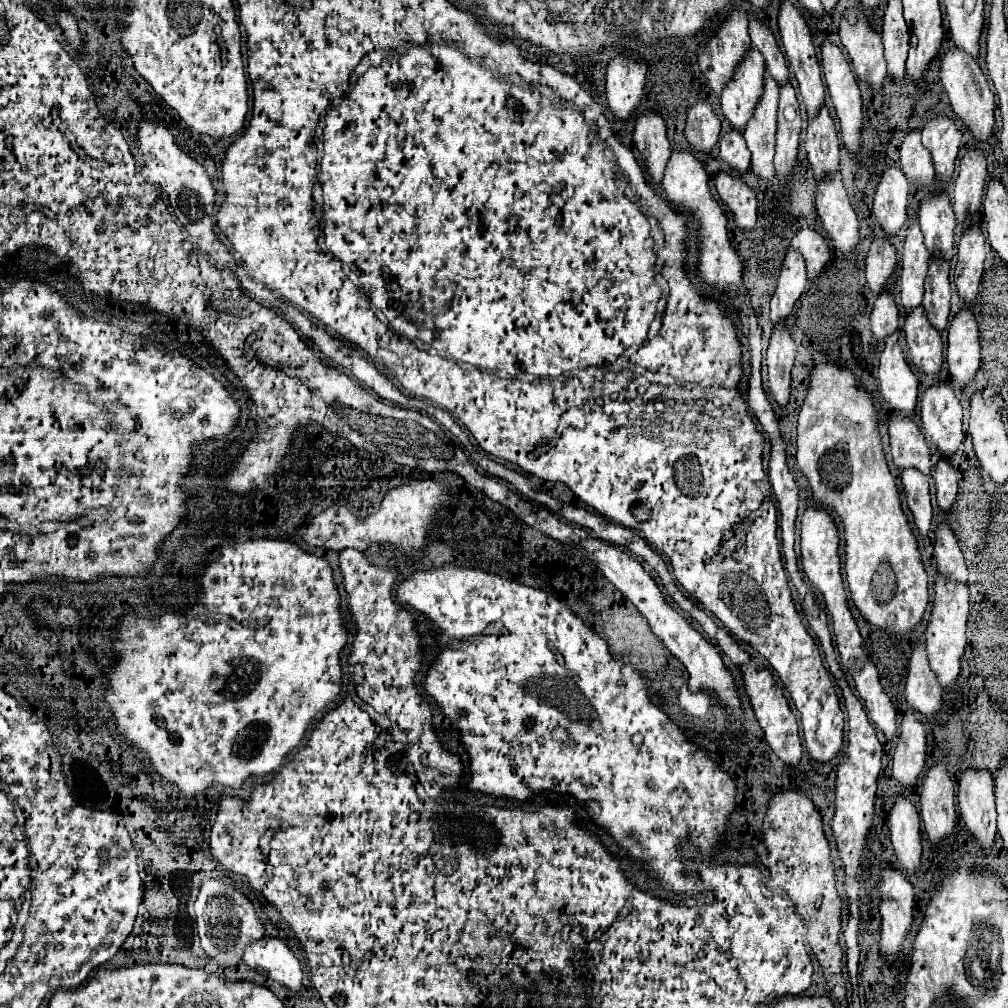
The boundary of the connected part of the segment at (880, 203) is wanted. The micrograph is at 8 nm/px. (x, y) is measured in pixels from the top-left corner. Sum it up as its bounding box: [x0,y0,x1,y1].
[873,168,909,236]

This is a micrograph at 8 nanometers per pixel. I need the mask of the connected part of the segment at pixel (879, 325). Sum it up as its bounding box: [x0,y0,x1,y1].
[871,290,899,342]

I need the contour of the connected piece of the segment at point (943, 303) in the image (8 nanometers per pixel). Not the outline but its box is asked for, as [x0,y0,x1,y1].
[923,260,951,332]

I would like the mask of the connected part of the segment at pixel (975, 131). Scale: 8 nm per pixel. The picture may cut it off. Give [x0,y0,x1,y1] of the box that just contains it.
[941,48,995,142]

